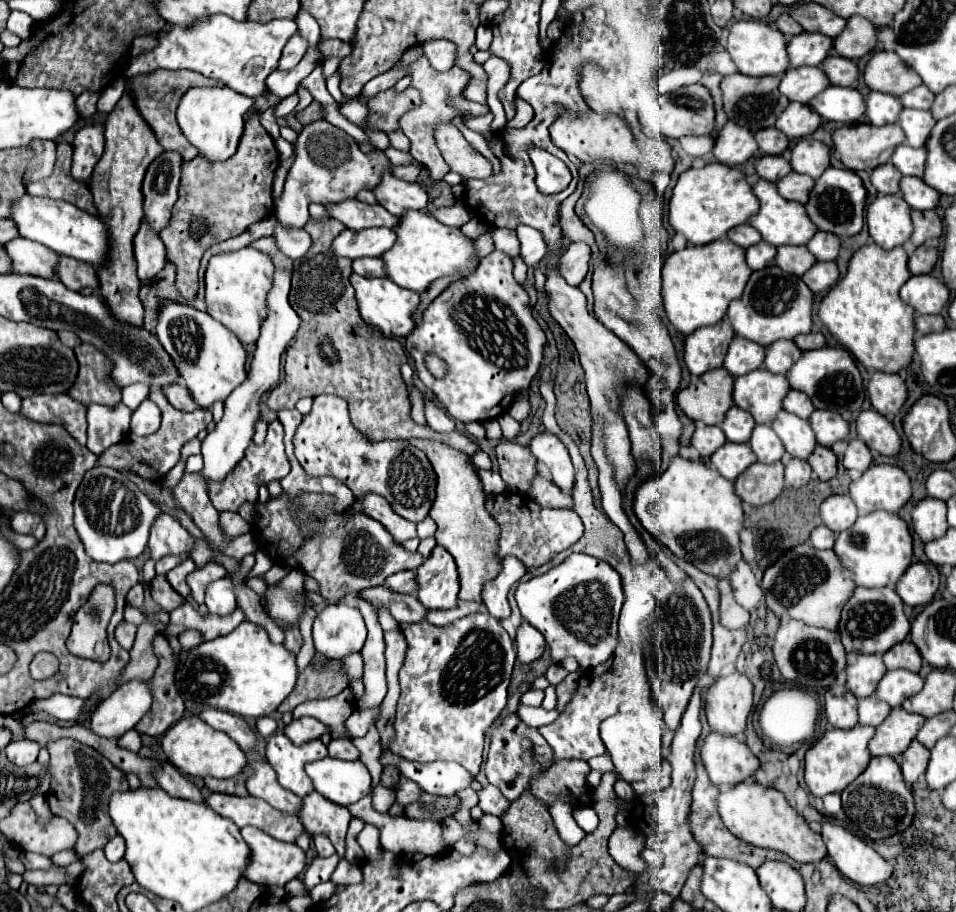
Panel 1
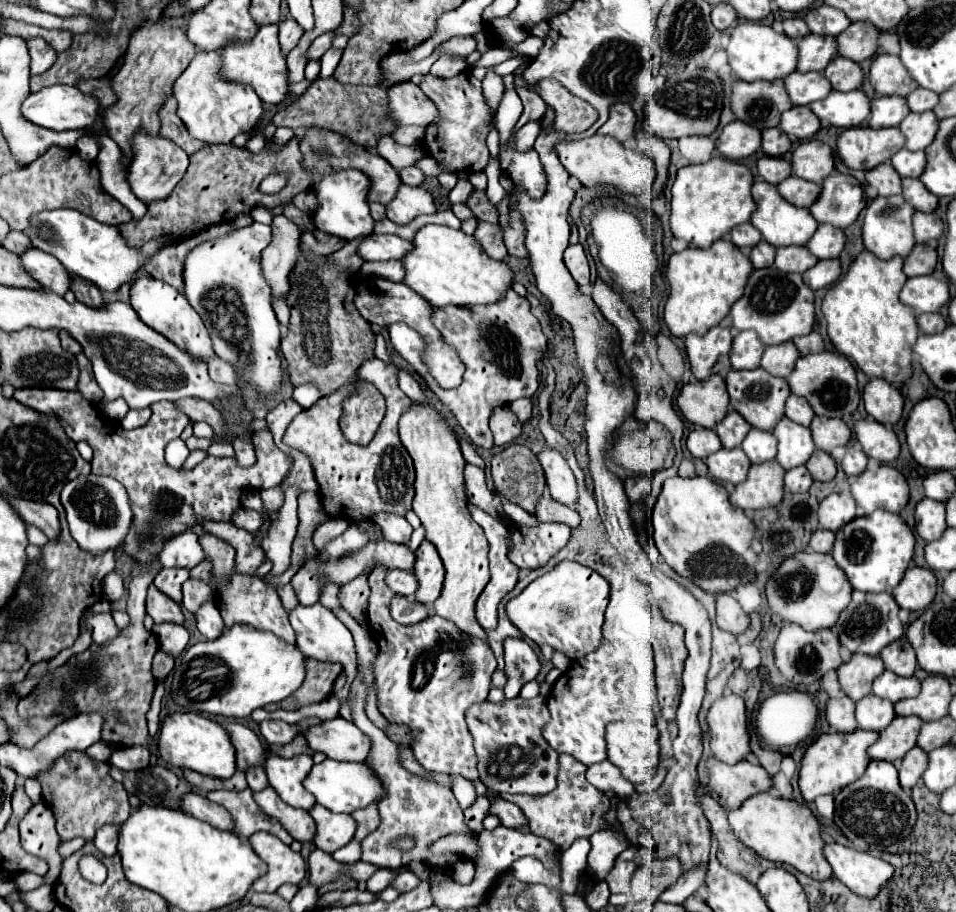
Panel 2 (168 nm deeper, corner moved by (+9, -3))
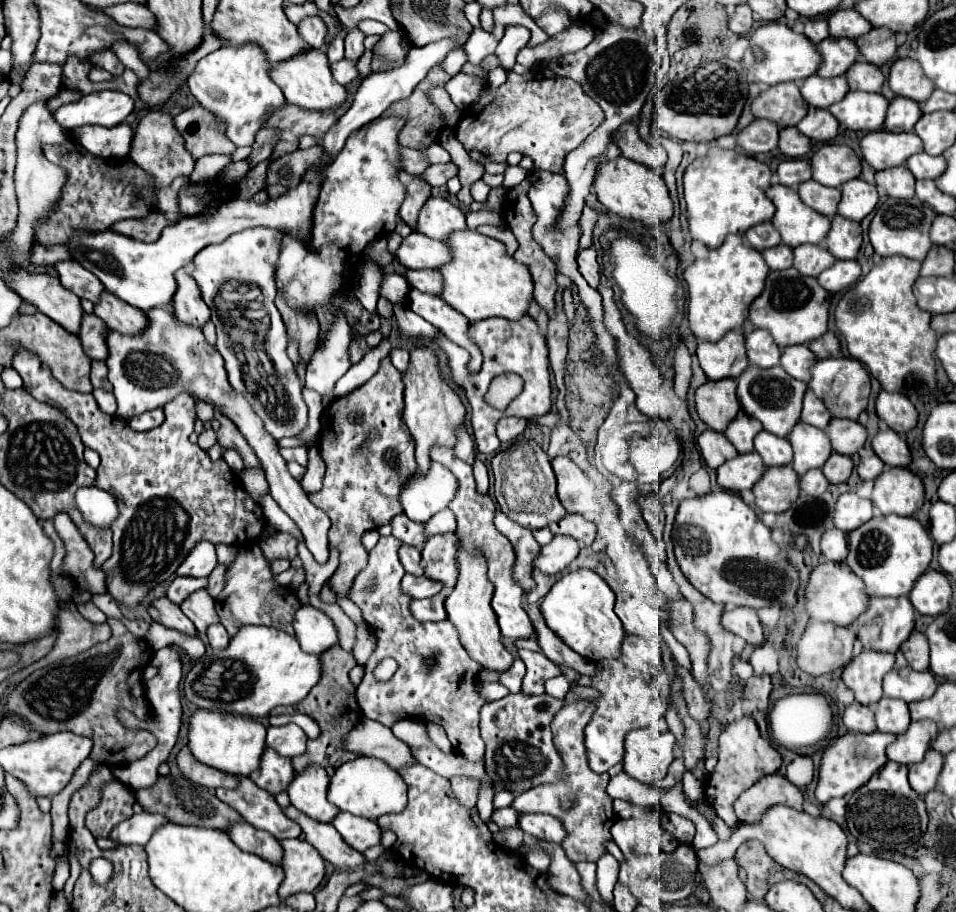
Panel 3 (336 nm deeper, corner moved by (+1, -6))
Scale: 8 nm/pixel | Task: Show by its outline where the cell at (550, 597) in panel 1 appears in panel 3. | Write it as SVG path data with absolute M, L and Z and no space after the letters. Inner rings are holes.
M577 569L567 575L563 575L551 591L541 599L539 611L547 623L547 627L575 653L589 661L601 661L601 659L613 659L619 653L621 641L625 637L623 625L619 617L613 611L615 605L615 593L591 569Z

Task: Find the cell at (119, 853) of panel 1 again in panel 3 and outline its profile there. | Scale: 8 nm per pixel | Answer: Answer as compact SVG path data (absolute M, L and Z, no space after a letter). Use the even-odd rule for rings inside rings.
M141 813L141 815L133 815L131 819L119 823L113 831L111 831L111 839L117 845L145 845L153 831L163 825L167 819L163 815L157 813Z

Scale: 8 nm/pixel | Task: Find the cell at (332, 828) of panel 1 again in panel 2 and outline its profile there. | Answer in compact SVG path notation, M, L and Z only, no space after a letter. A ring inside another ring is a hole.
M315 804L315 808L309 814L317 824L317 834L313 840L317 848L331 854L353 840L357 822L353 820L351 814L335 814L321 804Z

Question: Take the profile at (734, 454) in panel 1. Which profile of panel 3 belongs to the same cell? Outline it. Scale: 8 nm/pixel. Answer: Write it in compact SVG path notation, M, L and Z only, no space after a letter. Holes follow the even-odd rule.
M751 451L725 461L717 469L717 483L727 491L739 493L743 489L751 489L761 479L763 471L765 471L765 465L761 457L755 451Z

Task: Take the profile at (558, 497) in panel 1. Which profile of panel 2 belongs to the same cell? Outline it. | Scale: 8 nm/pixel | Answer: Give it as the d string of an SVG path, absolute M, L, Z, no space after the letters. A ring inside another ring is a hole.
M543 496L537 504L537 518L539 522L561 522L567 524L569 528L579 526L579 514L565 504L557 504L551 496Z

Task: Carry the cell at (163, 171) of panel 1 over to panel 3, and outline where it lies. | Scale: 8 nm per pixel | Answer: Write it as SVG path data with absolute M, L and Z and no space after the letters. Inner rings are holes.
M149 111L139 121L135 137L131 141L129 159L155 179L157 189L171 185L177 177L191 177L191 173L195 169L195 161L189 155L189 151L185 149L183 137L173 125L173 117L169 113L163 113L163 111Z

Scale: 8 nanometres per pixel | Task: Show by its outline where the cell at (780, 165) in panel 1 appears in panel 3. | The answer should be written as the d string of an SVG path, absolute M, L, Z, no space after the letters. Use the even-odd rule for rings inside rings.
M787 159L777 167L779 183L787 187L797 187L803 181L811 179L811 165L805 159Z

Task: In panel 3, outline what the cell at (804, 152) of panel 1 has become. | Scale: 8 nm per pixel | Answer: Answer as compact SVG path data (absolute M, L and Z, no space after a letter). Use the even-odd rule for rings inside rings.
M823 145L811 157L813 179L827 187L841 187L845 181L859 177L861 161L847 145Z

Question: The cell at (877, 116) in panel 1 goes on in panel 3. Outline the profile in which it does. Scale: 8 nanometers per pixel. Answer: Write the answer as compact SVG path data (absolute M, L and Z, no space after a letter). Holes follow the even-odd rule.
M895 97L889 103L887 119L885 119L883 127L887 131L913 131L919 117L921 117L919 103L913 103L913 99Z

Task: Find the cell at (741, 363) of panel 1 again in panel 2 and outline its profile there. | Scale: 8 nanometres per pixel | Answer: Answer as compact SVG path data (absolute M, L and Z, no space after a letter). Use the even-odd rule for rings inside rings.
M753 330L739 332L733 338L733 346L731 346L731 368L755 370L761 362L763 350L765 350L765 346L759 340L757 332L753 332Z

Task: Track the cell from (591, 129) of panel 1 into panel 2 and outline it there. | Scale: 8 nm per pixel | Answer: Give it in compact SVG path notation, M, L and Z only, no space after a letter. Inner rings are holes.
M591 136L583 140L573 140L573 142L559 142L557 144L557 154L561 164L567 168L571 176L575 176L583 186L587 188L597 188L597 186L615 186L623 194L651 194L653 182L655 182L655 164L627 148L625 144L613 140L611 136Z

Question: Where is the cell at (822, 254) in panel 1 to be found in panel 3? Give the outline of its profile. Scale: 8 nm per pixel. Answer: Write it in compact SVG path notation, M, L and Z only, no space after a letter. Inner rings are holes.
M833 217L831 231L825 237L825 247L835 259L855 259L861 247L861 225L845 217Z

